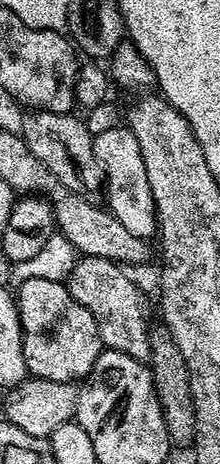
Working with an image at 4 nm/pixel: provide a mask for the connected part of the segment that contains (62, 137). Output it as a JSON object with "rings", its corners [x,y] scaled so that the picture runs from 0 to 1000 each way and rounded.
{"rings":[[[155,235],[118,246],[136,248],[100,256],[100,302],[164,338],[182,338],[182,347],[200,347],[200,356],[218,356],[236,381],[350,420],[427,425],[441,412],[450,418],[473,403],[473,379],[427,328],[427,293],[400,287],[386,263],[359,250],[350,256],[336,244],[277,248],[250,239]]]}

